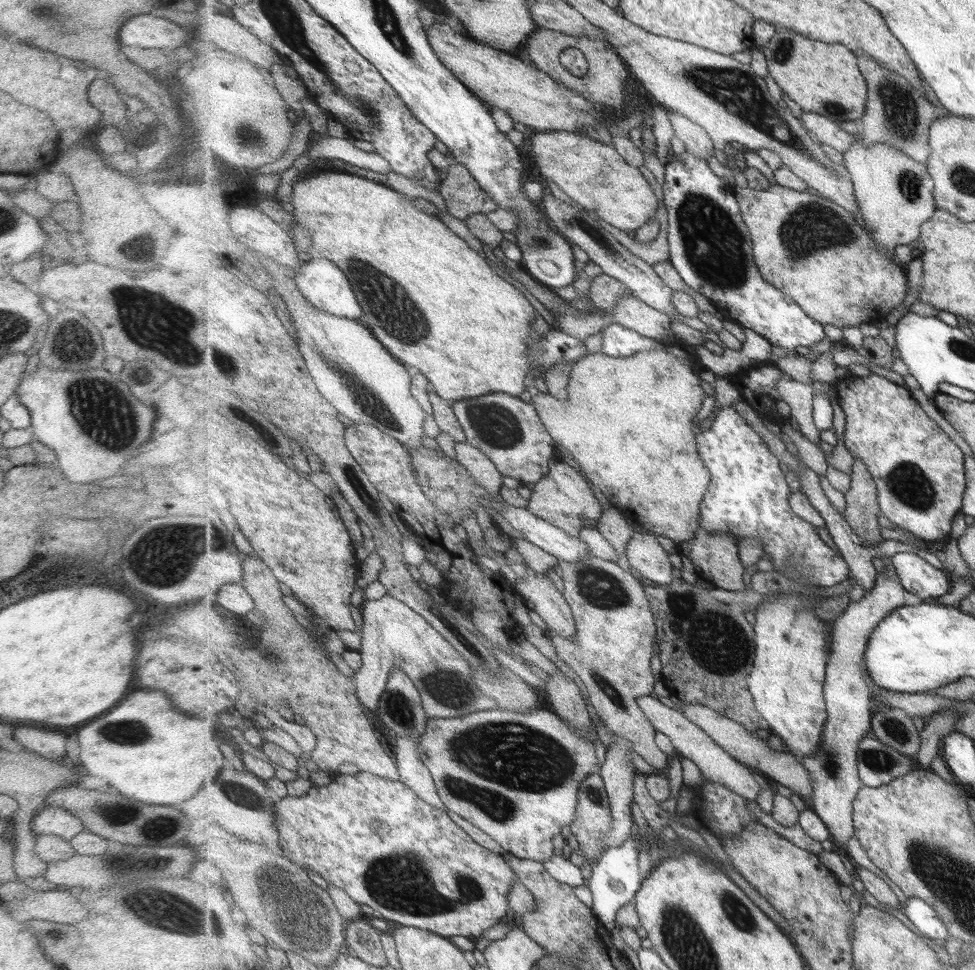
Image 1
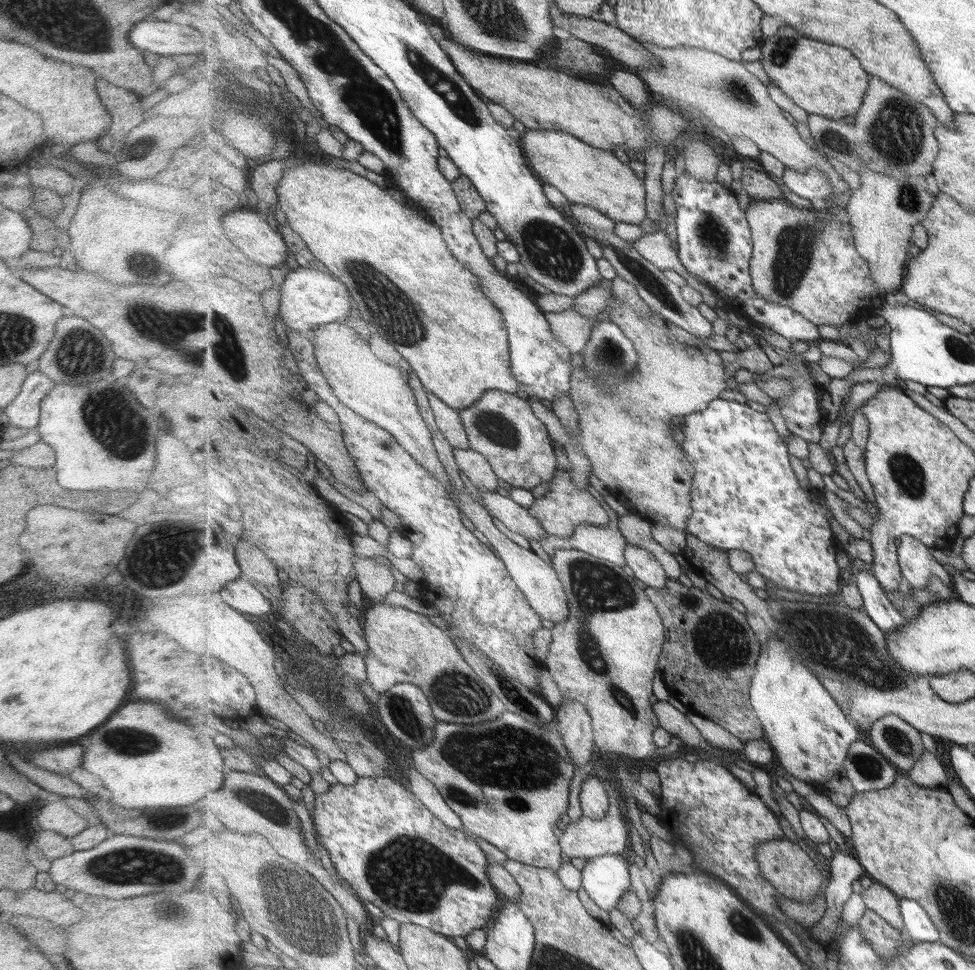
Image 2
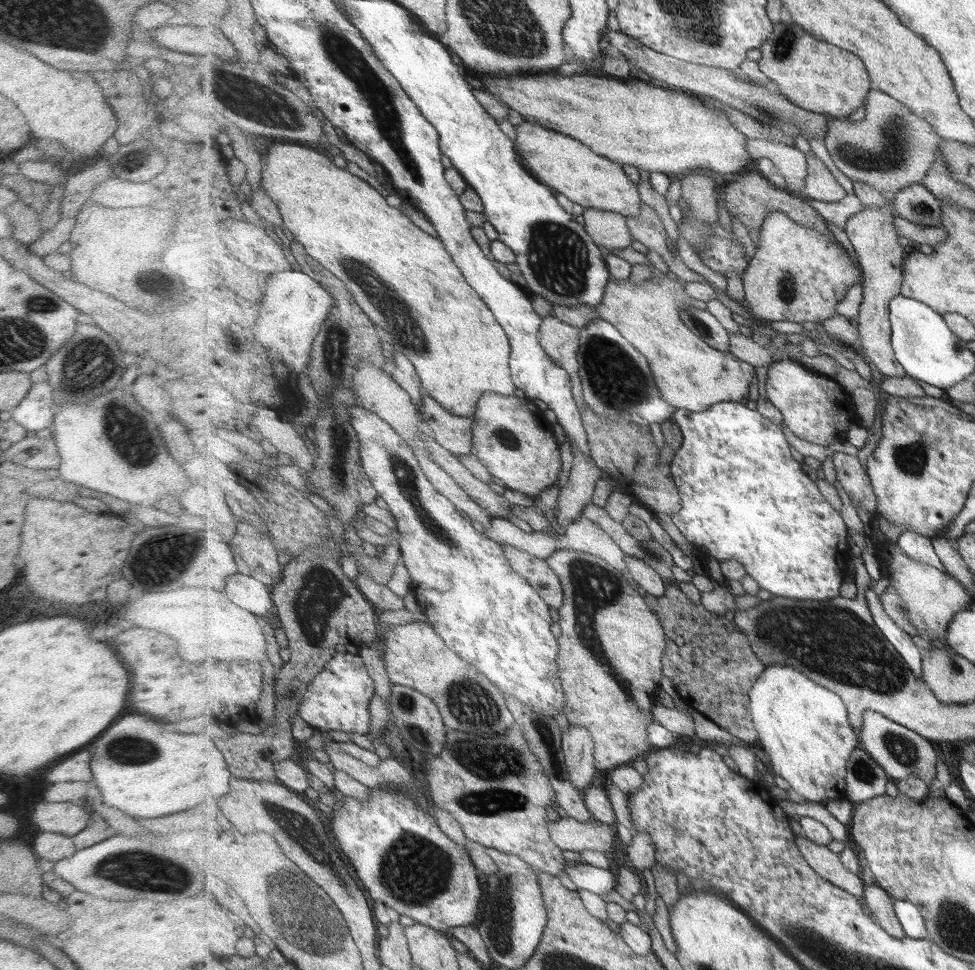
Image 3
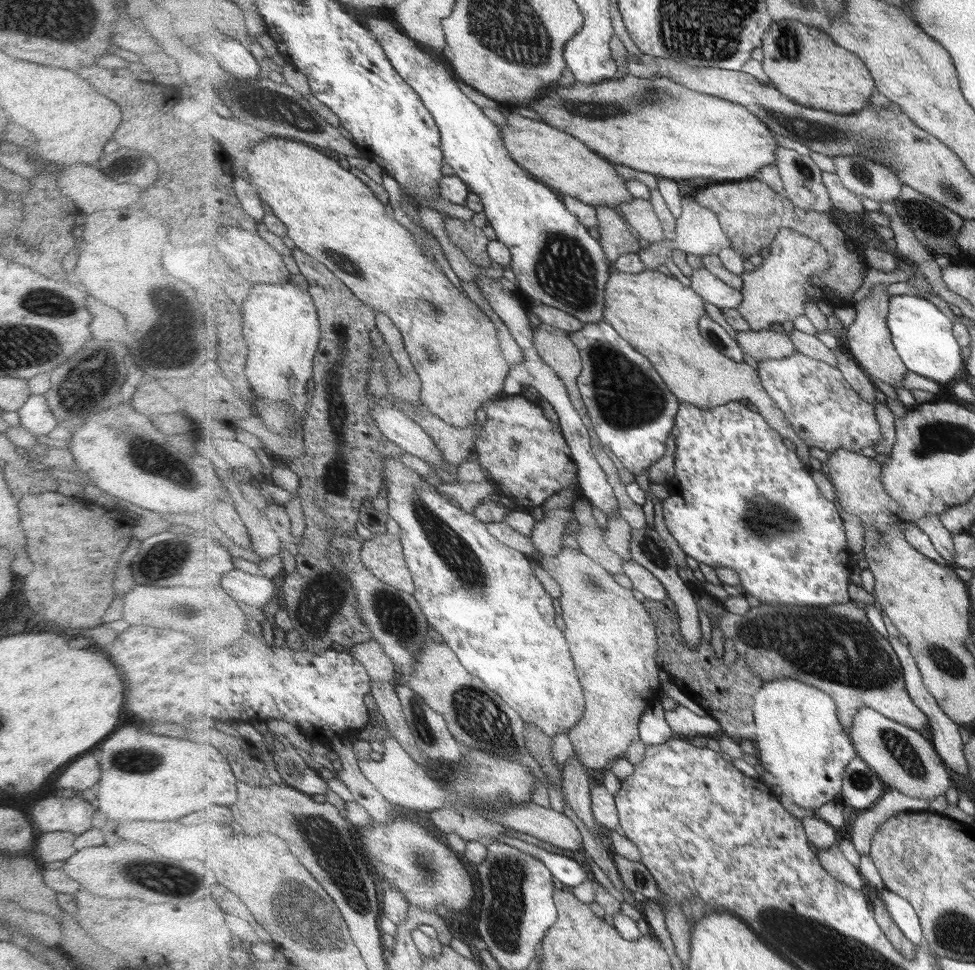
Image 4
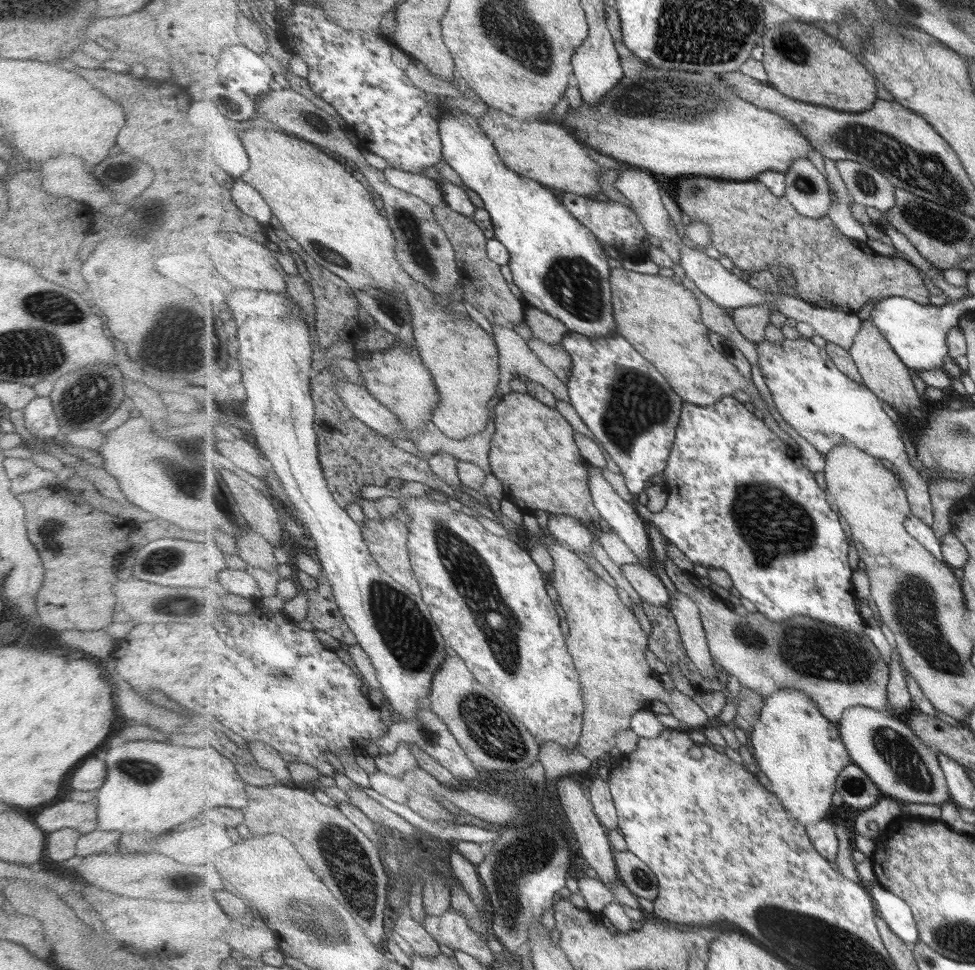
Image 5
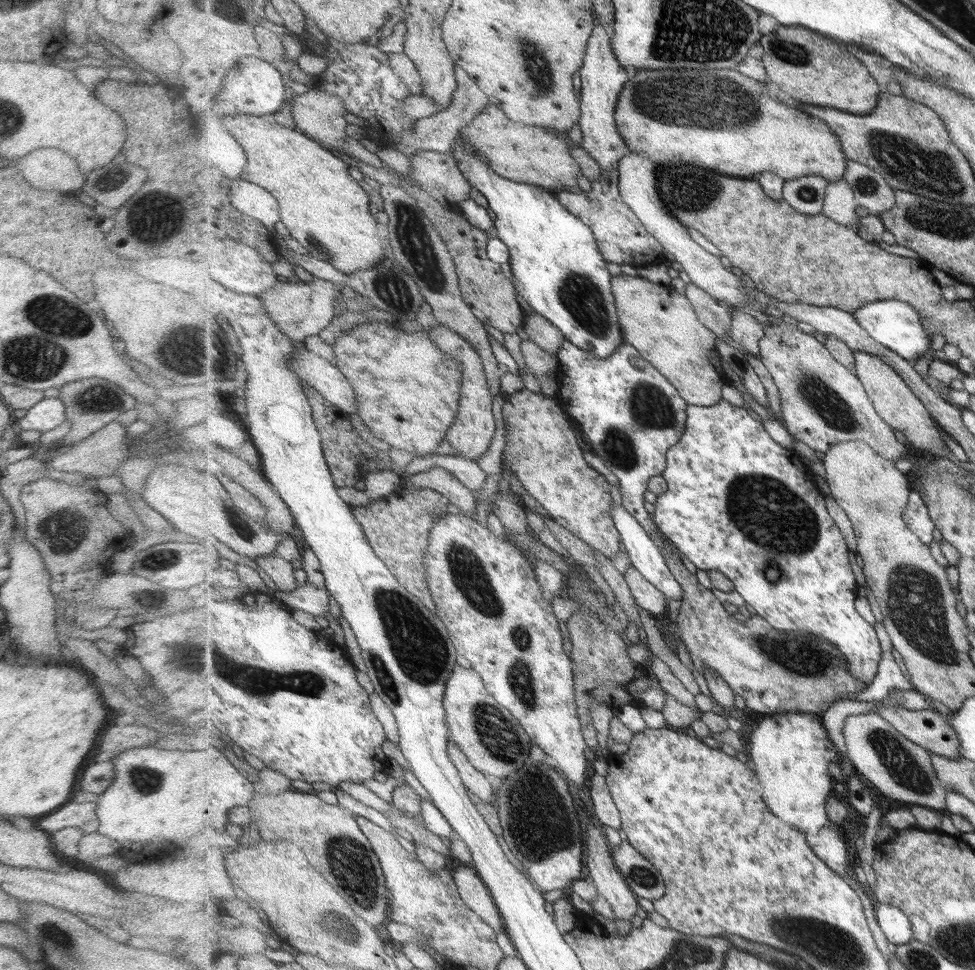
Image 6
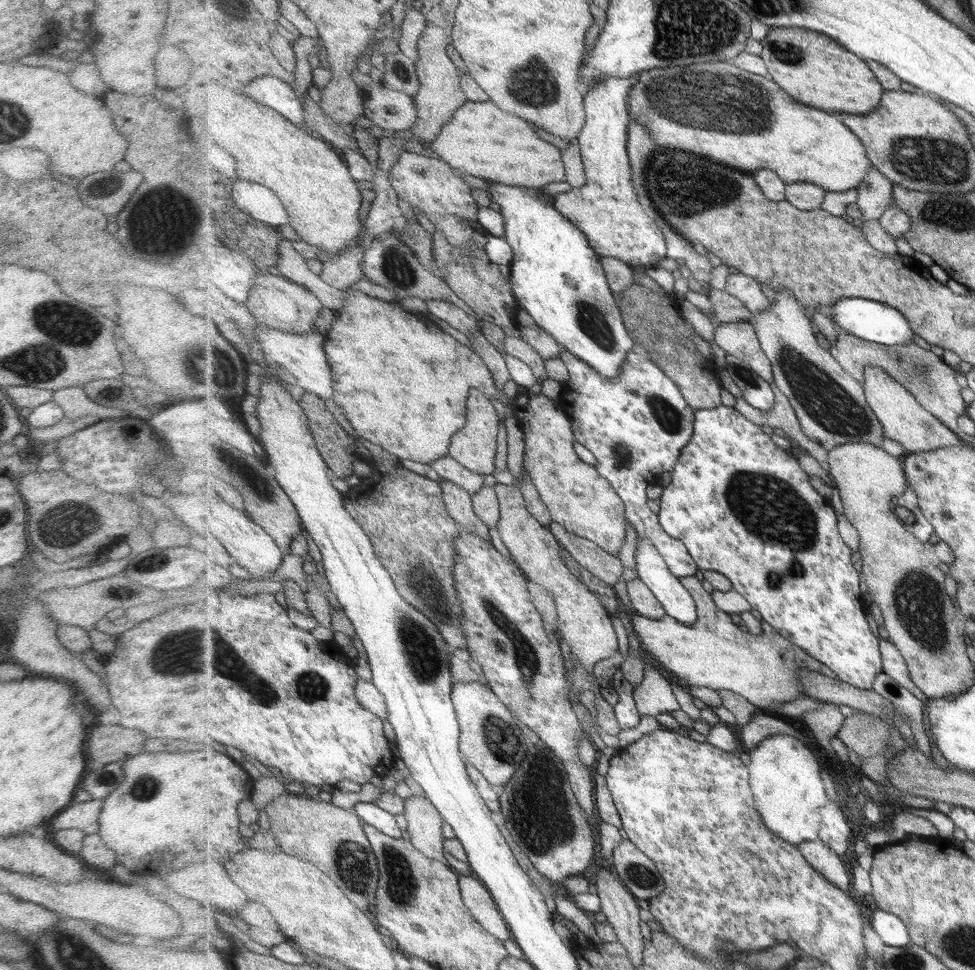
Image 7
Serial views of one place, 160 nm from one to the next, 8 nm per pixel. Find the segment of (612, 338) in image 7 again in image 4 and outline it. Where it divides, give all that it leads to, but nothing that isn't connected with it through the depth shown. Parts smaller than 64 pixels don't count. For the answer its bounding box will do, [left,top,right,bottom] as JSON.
[365,5,612,324]

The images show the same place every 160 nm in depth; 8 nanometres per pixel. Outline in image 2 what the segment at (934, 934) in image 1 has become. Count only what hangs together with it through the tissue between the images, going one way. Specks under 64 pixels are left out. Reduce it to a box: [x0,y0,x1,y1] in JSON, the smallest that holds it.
[900,899,941,942]

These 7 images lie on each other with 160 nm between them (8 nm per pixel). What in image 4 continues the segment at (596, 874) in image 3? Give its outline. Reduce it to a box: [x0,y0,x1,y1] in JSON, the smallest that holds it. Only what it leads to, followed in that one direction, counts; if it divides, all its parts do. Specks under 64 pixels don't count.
[507,836,591,887]

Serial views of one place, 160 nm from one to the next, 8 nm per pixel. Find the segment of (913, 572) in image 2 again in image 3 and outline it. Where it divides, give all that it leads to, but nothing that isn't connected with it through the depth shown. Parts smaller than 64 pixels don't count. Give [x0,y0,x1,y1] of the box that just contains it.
[896,531,946,572]

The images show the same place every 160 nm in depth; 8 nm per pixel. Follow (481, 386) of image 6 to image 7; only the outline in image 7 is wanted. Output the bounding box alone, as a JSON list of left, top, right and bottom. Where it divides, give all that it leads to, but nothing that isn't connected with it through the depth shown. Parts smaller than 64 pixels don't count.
[449,389,501,476]

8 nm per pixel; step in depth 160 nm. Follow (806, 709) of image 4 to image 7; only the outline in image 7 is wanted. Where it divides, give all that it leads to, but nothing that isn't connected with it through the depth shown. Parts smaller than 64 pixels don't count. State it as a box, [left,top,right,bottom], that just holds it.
[750,734,827,844]

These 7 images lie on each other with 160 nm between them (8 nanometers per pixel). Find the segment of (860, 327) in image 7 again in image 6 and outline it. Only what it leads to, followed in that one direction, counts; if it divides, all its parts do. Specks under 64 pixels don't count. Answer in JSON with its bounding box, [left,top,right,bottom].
[855,300,931,362]

